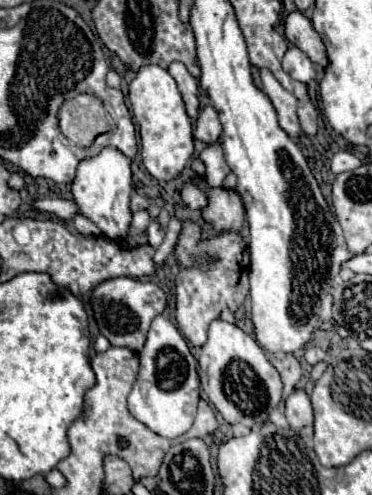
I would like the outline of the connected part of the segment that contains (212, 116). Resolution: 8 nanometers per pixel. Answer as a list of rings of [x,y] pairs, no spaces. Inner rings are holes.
[[[205,106],[205,110],[201,110],[197,122],[195,122],[195,138],[205,142],[205,144],[215,144],[221,136],[221,122],[217,118],[217,112],[213,106]]]

